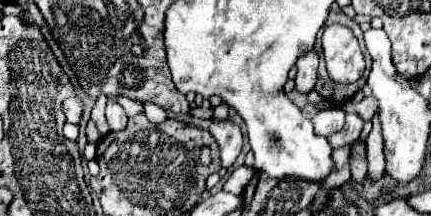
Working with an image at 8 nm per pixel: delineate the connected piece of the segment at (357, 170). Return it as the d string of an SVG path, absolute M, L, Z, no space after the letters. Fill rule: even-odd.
M354 142L352 144L352 152L350 152L350 174L352 180L356 182L364 182L366 180L366 148L362 142Z

